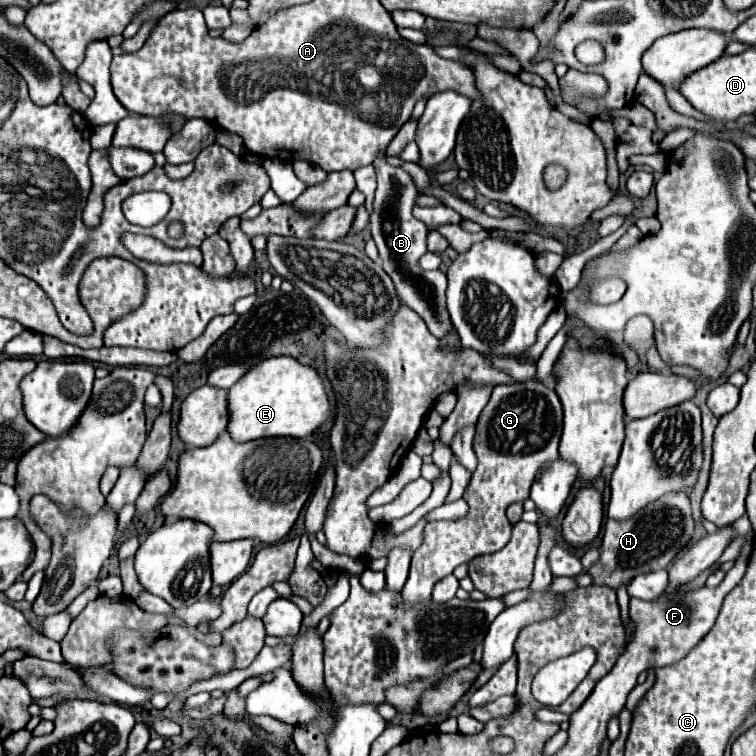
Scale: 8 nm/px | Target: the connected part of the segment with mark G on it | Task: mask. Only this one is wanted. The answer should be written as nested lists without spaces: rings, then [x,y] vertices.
[[[526,381],[526,383],[510,383],[496,385],[493,388],[488,405],[482,409],[482,415],[476,423],[476,435],[474,435],[474,453],[478,457],[476,471],[472,473],[472,479],[464,491],[464,501],[468,503],[468,513],[456,521],[432,521],[424,527],[424,541],[414,551],[410,575],[402,589],[404,603],[424,603],[430,599],[432,587],[442,577],[450,575],[454,567],[460,563],[468,563],[476,555],[486,555],[498,551],[502,545],[510,541],[512,525],[506,519],[506,509],[512,503],[524,503],[530,495],[530,485],[536,479],[536,473],[544,469],[548,463],[558,459],[558,443],[562,433],[562,403],[552,387],[546,387],[540,381]]]

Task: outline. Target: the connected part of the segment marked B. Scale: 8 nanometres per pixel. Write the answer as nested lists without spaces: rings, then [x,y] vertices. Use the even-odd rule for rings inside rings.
[[[382,153],[372,161],[372,165],[376,169],[378,187],[372,203],[370,229],[380,251],[382,267],[394,281],[396,291],[406,301],[406,305],[426,321],[434,337],[442,337],[452,329],[452,323],[446,311],[446,297],[444,297],[446,275],[442,271],[422,271],[418,267],[418,259],[428,251],[426,249],[428,229],[422,221],[418,221],[412,215],[412,209],[416,207],[416,197],[418,197],[414,181],[410,173],[406,173],[402,167],[392,167],[386,161],[386,155]]]

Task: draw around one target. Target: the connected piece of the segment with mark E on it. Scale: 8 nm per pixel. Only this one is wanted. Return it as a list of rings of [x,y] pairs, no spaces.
[[[290,357],[264,359],[262,363],[252,365],[228,389],[226,399],[228,399],[228,425],[226,425],[226,431],[238,443],[252,441],[252,439],[262,439],[262,437],[306,437],[316,427],[320,427],[322,421],[326,421],[332,415],[332,405],[328,401],[324,381],[316,375],[316,369],[300,365],[296,359],[290,359]]]

